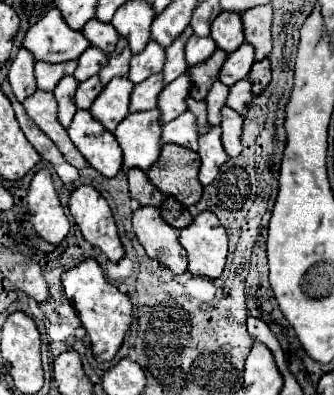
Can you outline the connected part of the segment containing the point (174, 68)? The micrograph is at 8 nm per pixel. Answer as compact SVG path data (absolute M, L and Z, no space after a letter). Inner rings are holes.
M188 26L176 40L172 46L166 48L166 62L164 62L164 68L162 68L162 74L164 74L164 82L172 82L176 80L180 74L184 74L184 70L188 68L186 60L184 60L184 46L188 42L188 38L192 36L192 28Z

